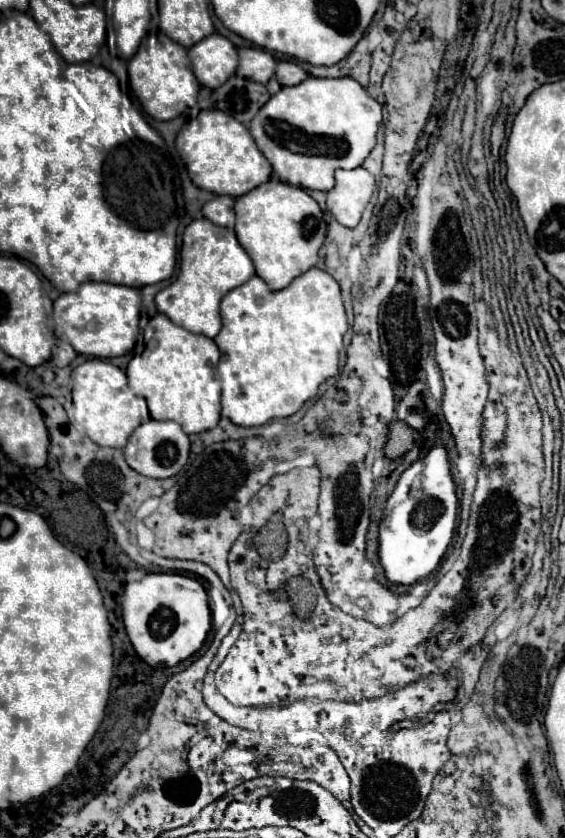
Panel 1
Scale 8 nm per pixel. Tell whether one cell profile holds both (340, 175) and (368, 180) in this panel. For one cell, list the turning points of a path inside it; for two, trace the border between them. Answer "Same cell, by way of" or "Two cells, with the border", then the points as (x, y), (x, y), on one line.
Same cell, by way of (354, 179)

